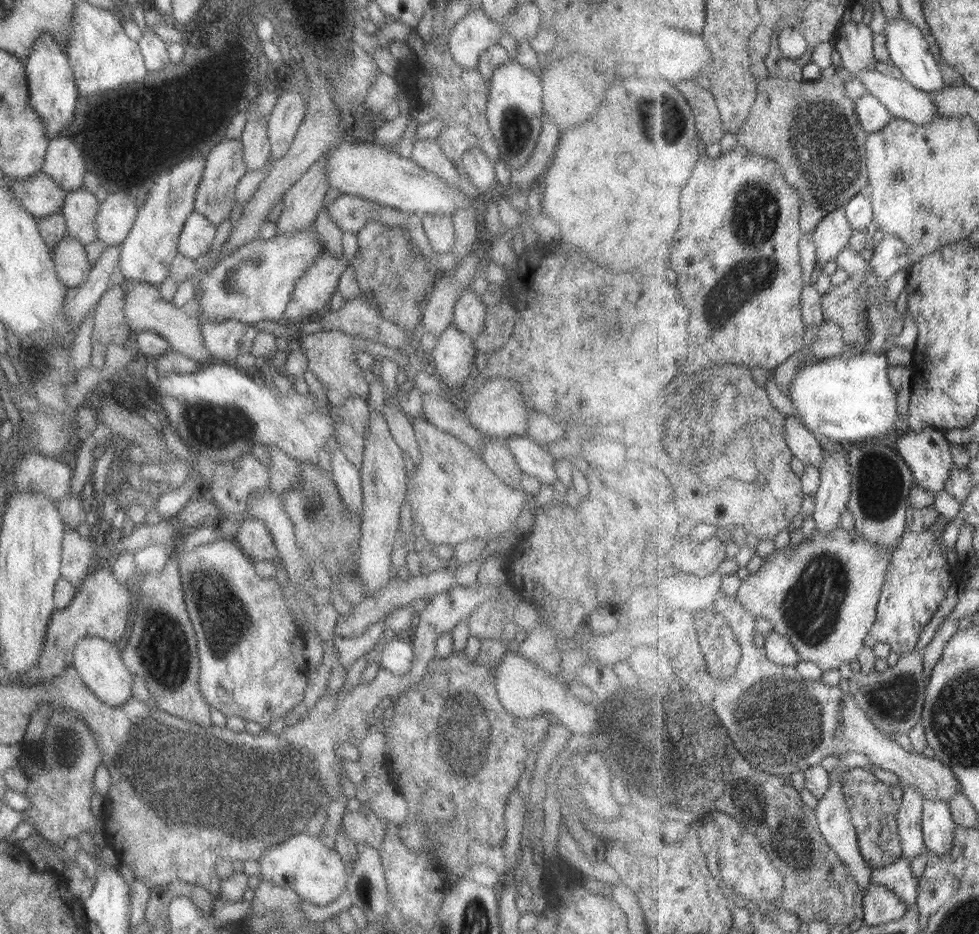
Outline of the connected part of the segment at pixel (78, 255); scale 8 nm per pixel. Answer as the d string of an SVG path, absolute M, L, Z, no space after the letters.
M65 235L50 249L54 273L67 289L79 287L91 269L83 246L84 244Z

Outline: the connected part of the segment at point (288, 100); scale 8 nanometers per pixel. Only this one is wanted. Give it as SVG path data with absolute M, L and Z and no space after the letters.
M285 90L278 95L265 126L271 157L277 159L287 152L305 111L305 100L297 91Z

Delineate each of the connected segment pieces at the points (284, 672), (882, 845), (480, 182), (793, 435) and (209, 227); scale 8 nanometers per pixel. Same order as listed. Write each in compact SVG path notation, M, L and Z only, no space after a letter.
M218 537L211 543L205 543L192 547L191 550L183 551L182 547L177 547L175 551L175 559L177 563L181 586L183 586L183 598L185 598L185 608L197 638L197 654L198 656L198 689L202 697L207 701L211 709L218 710L225 717L239 716L243 721L255 722L260 727L265 728L271 721L282 719L288 711L294 711L301 708L302 694L307 682L307 671L309 664L302 656L304 642L302 641L299 627L292 620L290 610L287 608L282 596L282 589L279 589L277 581L274 578L263 578L255 574L252 559L248 557L235 542Z
M861 767L844 772L845 802L851 812L851 822L857 830L857 842L863 858L873 866L890 866L903 857L903 846L898 834L898 819L901 804L904 802L902 786L883 784L873 773Z
M471 147L460 156L459 163L475 188L480 192L489 192L494 179L493 161L478 148Z
M787 416L786 439L794 456L806 465L820 468L825 464L823 446L819 444L800 417Z
M193 211L183 223L178 236L176 251L184 257L194 260L205 255L211 246L211 240L215 234L215 226Z

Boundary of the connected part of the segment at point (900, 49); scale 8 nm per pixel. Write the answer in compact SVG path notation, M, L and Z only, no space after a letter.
M903 13L896 19L889 19L887 16L885 18L884 34L890 52L889 57L893 64L902 70L904 78L923 92L934 93L944 89L947 84L943 80L941 70L939 70L939 63L935 59L936 56L929 52L931 46L929 46L929 40L925 38L925 33L921 30L921 27L912 23Z

